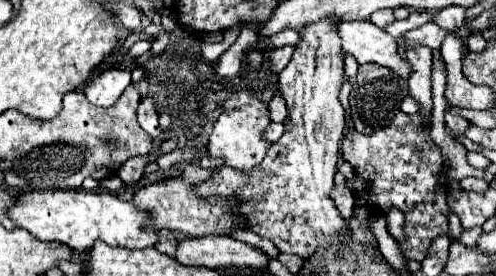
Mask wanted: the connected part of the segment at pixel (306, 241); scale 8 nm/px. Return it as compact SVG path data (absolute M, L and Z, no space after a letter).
M323 17L321 21L303 27L293 59L279 73L279 89L287 101L287 119L283 121L285 133L275 145L267 149L267 157L257 165L257 169L251 173L239 173L237 169L227 169L223 165L223 169L219 169L211 181L203 181L203 185L199 185L199 197L241 197L235 213L247 217L247 229L269 239L281 253L293 253L303 259L327 249L331 241L337 241L335 237L345 229L345 219L329 199L335 167L339 161L339 143L345 129L345 111L339 103L339 91L343 85L343 49L339 45L339 35L335 33L339 23L341 21L337 17Z

